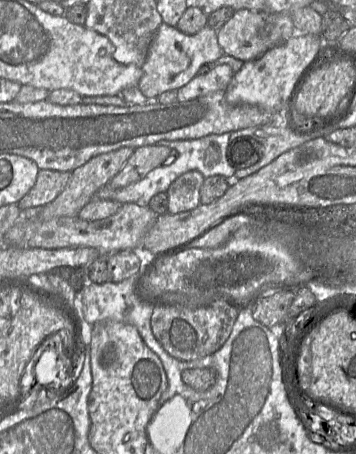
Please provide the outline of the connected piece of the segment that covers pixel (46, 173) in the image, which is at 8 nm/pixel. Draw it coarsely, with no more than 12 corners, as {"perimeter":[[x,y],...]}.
{"perimeter":[[40,169],[21,210],[45,206],[64,190],[71,172]]}

